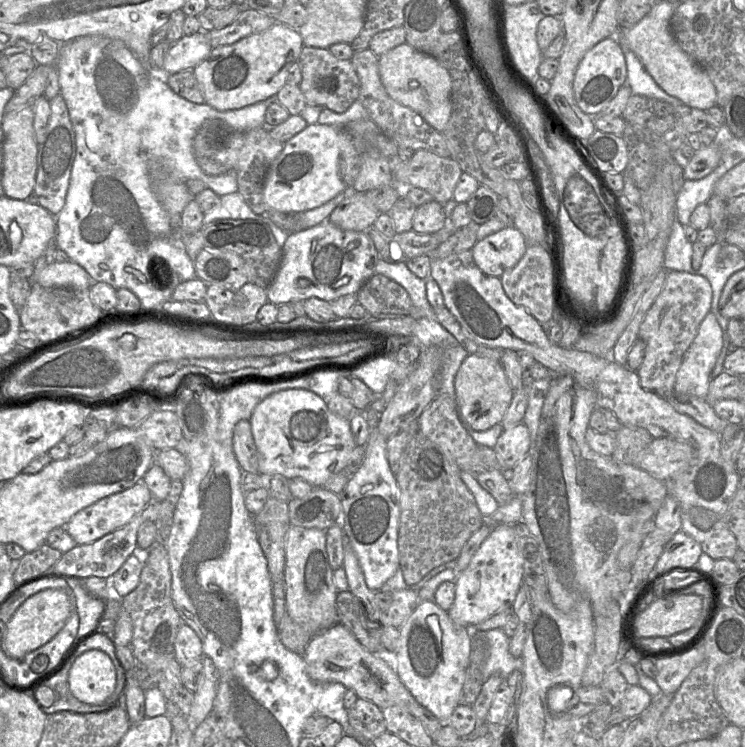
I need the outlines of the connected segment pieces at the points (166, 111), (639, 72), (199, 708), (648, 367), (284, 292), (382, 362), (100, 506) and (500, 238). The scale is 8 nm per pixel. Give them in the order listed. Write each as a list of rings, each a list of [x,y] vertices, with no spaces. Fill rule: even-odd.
[[[86,35],[76,37],[60,44],[56,60],[56,68],[59,76],[60,94],[65,100],[75,133],[76,154],[72,166],[65,204],[56,217],[56,245],[68,255],[70,261],[75,262],[86,270],[91,277],[92,282],[105,282],[116,290],[120,288],[129,289],[140,300],[142,313],[155,313],[158,309],[162,310],[162,304],[164,302],[171,300],[173,291],[180,283],[197,278],[193,261],[203,249],[203,237],[201,230],[193,234],[182,234],[178,230],[173,230],[169,215],[162,206],[155,191],[153,172],[151,169],[153,162],[161,164],[170,178],[173,178],[176,181],[187,181],[190,179],[200,180],[207,188],[213,190],[220,197],[237,192],[238,184],[237,174],[235,171],[229,171],[221,175],[209,175],[201,169],[193,154],[194,137],[197,134],[198,129],[206,120],[221,120],[239,131],[248,131],[265,126],[266,110],[270,104],[277,101],[277,97],[271,96],[263,101],[239,109],[219,111],[207,103],[196,104],[176,94],[166,82],[166,75],[163,73],[163,70],[152,67],[148,67],[148,69],[146,69],[145,66],[135,57],[133,52],[119,39],[111,39],[97,35]]]
[[[620,43],[627,67],[627,85],[631,88],[632,94],[656,98],[673,105],[681,105],[683,102],[666,93],[646,71],[640,59],[627,46]]]
[[[203,656],[201,662],[203,667],[201,683],[194,692],[193,703],[187,716],[192,728],[198,726],[213,711],[217,693],[218,678],[214,663],[207,656]]]
[[[668,271],[664,286],[645,314],[638,337],[646,343],[643,361],[636,371],[641,386],[662,398],[673,395],[677,371],[685,352],[698,333],[705,316],[711,312],[712,287],[701,275]]]
[[[328,219],[289,233],[282,247],[278,270],[266,288],[268,302],[279,306],[312,297],[331,302],[341,296],[357,293],[374,274],[378,259],[378,252],[367,231],[343,230]]]
[[[379,351],[346,368],[349,379],[360,379],[375,395],[382,395],[390,379],[401,383],[413,365],[401,365],[394,356],[383,356]]]
[[[139,481],[132,487],[102,498],[77,512],[65,525],[65,531],[74,539],[77,545],[92,543],[126,525],[152,501],[154,500],[149,489],[142,481]]]
[[[506,226],[477,241],[472,256],[477,267],[486,275],[500,278],[523,257],[527,242],[514,226]]]

